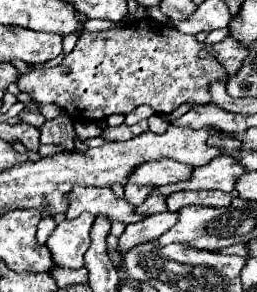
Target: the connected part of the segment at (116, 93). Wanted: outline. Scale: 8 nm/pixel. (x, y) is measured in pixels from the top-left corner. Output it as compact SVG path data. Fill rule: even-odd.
M138 19L126 23L122 29L98 31L98 33L82 31L76 47L72 49L72 53L64 57L60 65L52 69L30 71L20 75L18 89L22 93L28 93L40 105L48 105L48 103L58 105L74 121L102 121L112 113L126 115L138 105L150 105L156 113L172 113L176 107L180 107L186 101L192 101L194 105L210 103L208 83L214 79L222 79L222 81L226 79L226 71L216 57L212 55L206 59L198 57L198 53L204 47L206 43L196 41L194 35L184 35L174 27L158 23L154 19Z

